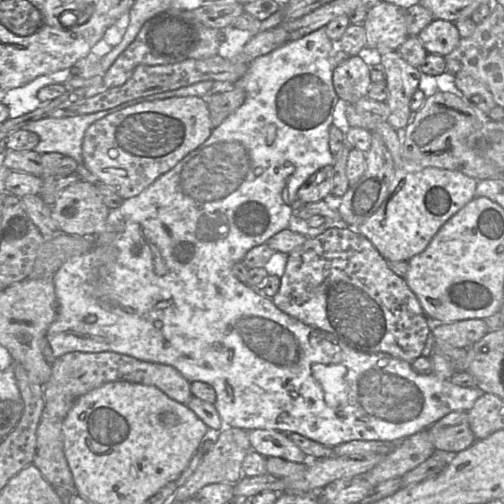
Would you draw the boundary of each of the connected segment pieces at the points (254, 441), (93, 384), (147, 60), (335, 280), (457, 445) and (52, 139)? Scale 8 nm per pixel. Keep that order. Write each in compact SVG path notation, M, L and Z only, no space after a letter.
M255 429L247 432L251 448L266 458L279 457L295 463L303 463L308 459L286 433L265 429Z
M111 351L70 352L57 358L52 364L50 380L43 385L45 408L37 429L37 446L33 464L60 496L75 492L73 475L64 453L64 420L81 396L106 383L115 381L155 386L182 404L187 404L192 398L191 382L170 365L142 361L129 355Z
M168 9L148 20L140 29L135 40L117 57L103 76L103 88L113 88L124 84L139 65L167 65L187 59L214 56L223 40L219 28L201 24L187 10Z
M332 227L307 239L303 245L289 253L285 271L280 279L279 290L272 301L289 316L332 333L341 342L359 352L387 353L409 363L421 356L433 328L433 321L425 315L405 279L390 270L387 261L359 232L349 228Z
M466 411L450 412L432 424L428 431L435 449L440 451L459 453L476 441Z
M170 92L156 93L156 94L144 96L141 98L132 99L127 102L121 103L118 106L109 108L107 110L95 112L95 113L69 115L69 116L63 116L63 117L49 116L49 117L42 118L37 121L29 122L28 124L26 124L23 127L23 129L34 132L39 136L39 138L40 138L39 143L33 149L35 152L38 152L39 154L58 152L58 153L70 156L77 162L78 166L76 169L76 173L80 175L82 180L93 183L93 184L101 183L96 178L96 176L93 175L85 167L85 165L83 163L82 143L83 143L83 138L84 138L85 132L88 129L88 127L91 124L93 124L95 121L107 116L110 113L116 112L120 109L138 104L138 103L144 102L144 101L161 100L161 99L166 99L166 98L171 98L171 97L172 96L170 96Z

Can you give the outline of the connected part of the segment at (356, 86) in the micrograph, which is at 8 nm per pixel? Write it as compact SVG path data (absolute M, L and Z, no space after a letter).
M350 56L345 62L334 67L332 82L338 97L354 104L367 97L372 83L369 66L361 56Z

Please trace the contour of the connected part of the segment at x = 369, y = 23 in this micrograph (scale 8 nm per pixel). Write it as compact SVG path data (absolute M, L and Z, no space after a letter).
M379 2L367 10L362 26L366 32L365 47L383 53L396 51L398 47L409 37L405 10L389 2Z

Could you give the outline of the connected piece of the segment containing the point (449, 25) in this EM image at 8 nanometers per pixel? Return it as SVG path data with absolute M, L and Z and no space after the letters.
M433 19L417 35L428 53L446 56L459 44L461 37L454 22Z

